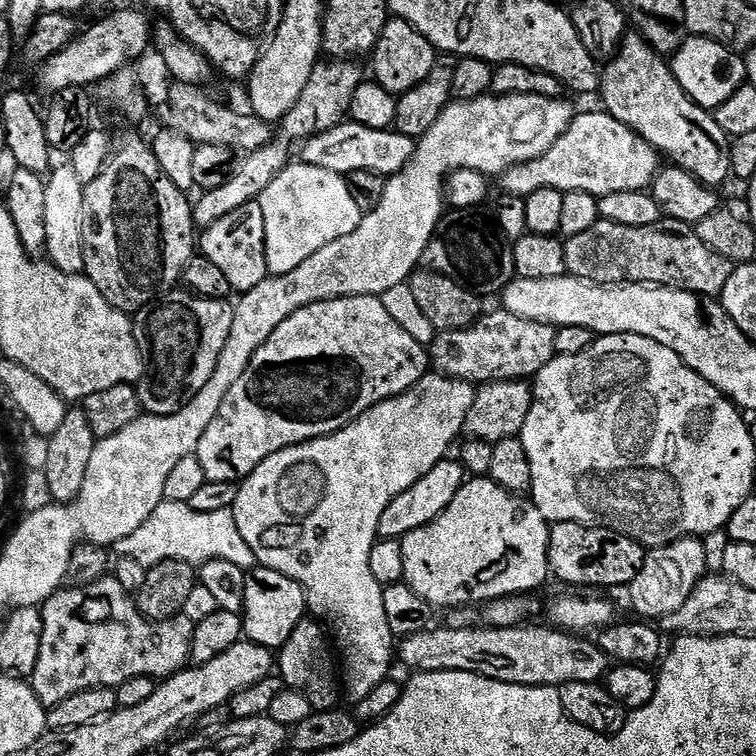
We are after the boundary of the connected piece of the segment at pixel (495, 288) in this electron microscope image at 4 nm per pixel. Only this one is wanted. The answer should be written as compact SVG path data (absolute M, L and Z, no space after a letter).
M452 210L440 217L440 225L434 230L430 242L424 251L423 267L430 272L440 272L448 276L454 282L475 292L481 298L487 298L495 294L503 293L510 281L517 279L514 266L514 250L500 225L491 215L483 216L480 210Z

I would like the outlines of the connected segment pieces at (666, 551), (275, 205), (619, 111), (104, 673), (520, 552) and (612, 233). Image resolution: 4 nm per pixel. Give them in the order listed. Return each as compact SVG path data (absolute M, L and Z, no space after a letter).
M700 538L679 540L666 548L651 549L645 555L642 570L638 570L638 578L626 589L628 600L637 617L645 622L663 622L670 614L682 610L686 606L686 598L690 598L698 582L704 579L708 568L708 552L704 549L705 541Z
M303 162L289 163L282 169L274 182L266 186L258 203L262 206L262 219L266 221L266 266L269 276L290 274L290 270L302 266L306 258L318 254L322 246L330 246L330 242L338 242L338 238L354 234L362 215L345 177Z
M629 34L624 37L620 51L607 61L600 78L599 99L604 99L603 111L609 112L618 122L630 126L640 137L650 142L663 157L668 156L673 165L698 178L708 187L719 189L720 184L732 176L732 140L718 126L715 115L709 109L698 106L682 90L678 78L672 72L672 65L661 53L657 52L643 35Z
M109 574L103 580L90 585L65 586L49 598L42 606L44 629L42 630L42 650L38 666L34 666L30 683L34 694L44 704L45 709L66 702L82 690L95 688L115 688L134 678L150 676L160 682L189 667L192 658L192 639L196 625L190 618L177 615L171 620L153 622L140 612L137 601L123 588L115 575Z
M491 478L465 479L462 490L458 490L458 494L454 494L454 502L450 502L450 506L446 506L446 510L442 510L442 514L438 514L438 518L434 518L434 522L422 526L418 530L410 530L410 534L406 534L402 537L400 545L402 546L402 562L406 565L403 583L408 584L410 590L414 590L414 594L418 594L420 598L426 598L426 602L430 602L433 609L436 610L440 610L440 608L444 608L443 610L451 610L469 606L483 606L487 604L488 601L497 600L503 596L532 594L535 593L535 588L542 587L547 580L550 580L550 573L548 571L550 521L540 513L538 506L532 503L531 499L525 498L523 495L508 492Z
M662 218L654 226L622 226L609 220L598 221L590 230L574 234L564 240L566 250L567 275L577 276L595 284L654 284L662 288L681 288L684 292L694 292L701 298L719 297L720 291L730 279L734 265L722 254L714 254L702 238L698 238L695 227L677 220Z

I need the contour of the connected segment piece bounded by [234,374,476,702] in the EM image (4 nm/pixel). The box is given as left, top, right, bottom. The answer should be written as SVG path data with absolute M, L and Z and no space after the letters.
M443 374L423 376L410 390L406 390L400 396L383 400L381 404L375 404L342 430L331 432L328 436L319 436L317 440L307 440L304 444L295 444L286 450L278 450L278 454L270 454L270 458L266 458L266 462L258 465L240 484L234 515L238 522L238 530L242 530L242 538L246 542L246 546L250 546L250 550L254 550L257 565L270 570L278 570L282 574L286 574L286 578L290 578L302 586L307 611L316 620L327 625L334 637L334 644L338 649L339 659L342 661L342 688L347 698L349 696L349 701L355 702L366 698L376 686L389 679L391 672L388 671L392 668L392 660L394 664L394 637L390 625L386 623L386 609L382 607L382 594L385 585L380 584L378 578L374 578L374 574L370 570L370 550L376 545L380 535L378 522L382 522L382 513L385 512L386 506L390 506L390 502L394 502L394 498L398 498L398 494L402 494L402 490L410 490L410 486L414 486L414 482L418 482L418 478L422 478L422 474L430 474L430 470L434 470L434 466L438 466L438 462L445 460L451 453L448 451L451 450L452 443L454 443L454 448L457 441L461 439L466 414L470 414L470 406L475 397L476 388L467 384L465 380L455 380Z

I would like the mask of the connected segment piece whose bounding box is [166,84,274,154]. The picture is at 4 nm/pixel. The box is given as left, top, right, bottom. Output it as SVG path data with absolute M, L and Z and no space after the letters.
M176 84L172 92L172 113L166 120L167 127L189 136L197 144L230 146L237 153L256 152L262 146L272 143L274 128L271 123L259 120L251 111L235 112L224 104L219 104L212 96L204 93L203 87L195 84Z

